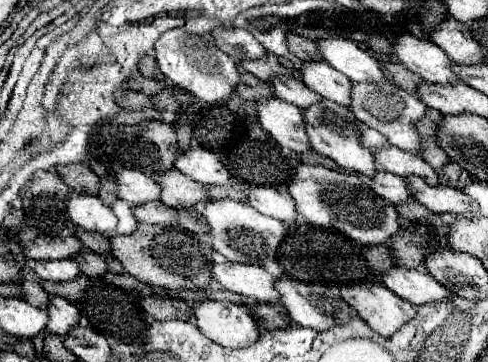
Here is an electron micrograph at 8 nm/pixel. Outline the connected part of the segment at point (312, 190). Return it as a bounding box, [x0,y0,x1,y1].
[289,165,401,245]

